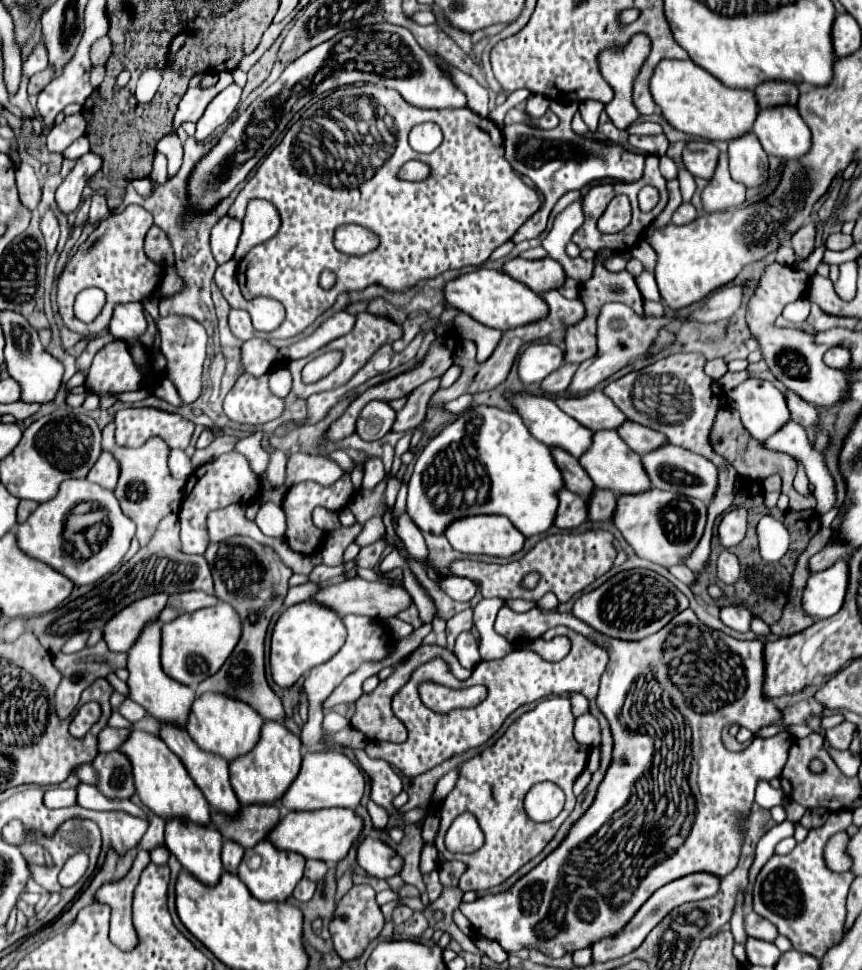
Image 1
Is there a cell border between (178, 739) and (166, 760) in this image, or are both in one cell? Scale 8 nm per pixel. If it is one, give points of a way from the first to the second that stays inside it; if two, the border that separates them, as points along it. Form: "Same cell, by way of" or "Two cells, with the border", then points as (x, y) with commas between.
Two cells, with the border (159, 736), (169, 747), (169, 750), (181, 759), (189, 776), (195, 781), (195, 784), (201, 789), (203, 796), (207, 799), (210, 809)

